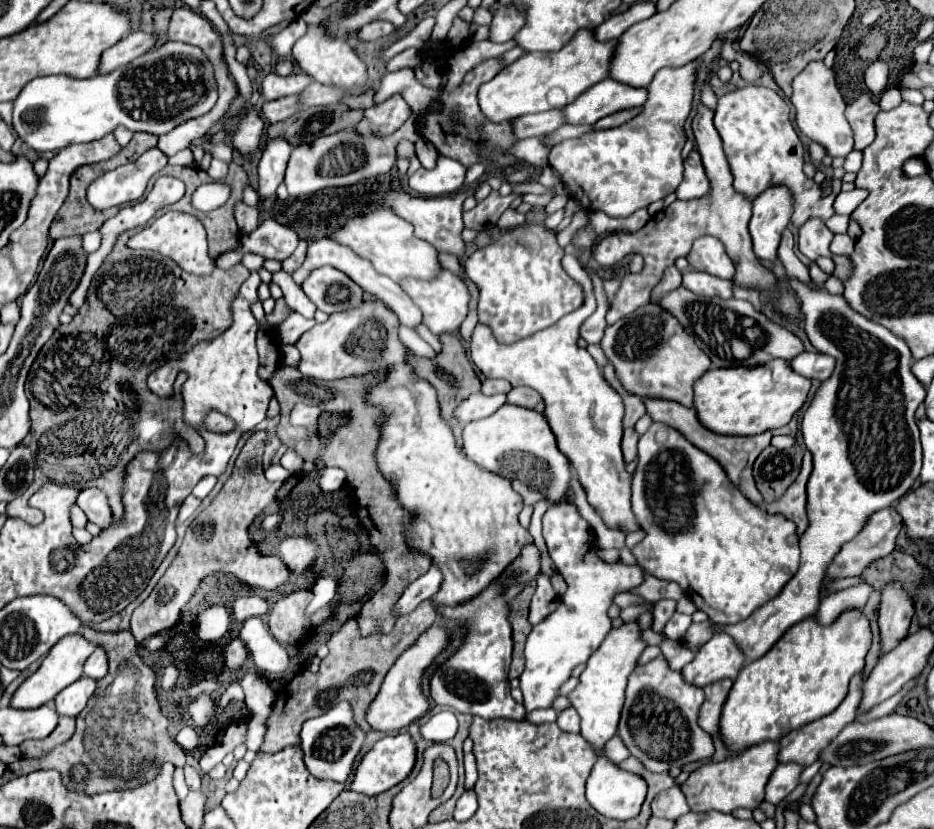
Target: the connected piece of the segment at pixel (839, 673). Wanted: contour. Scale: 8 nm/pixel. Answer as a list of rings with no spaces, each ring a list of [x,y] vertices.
[[[863,608],[843,610],[843,614],[839,614],[839,618],[829,626],[821,626],[815,616],[797,622],[779,638],[779,642],[763,658],[745,664],[739,676],[735,678],[735,684],[721,714],[721,738],[733,752],[739,752],[751,744],[779,740],[791,730],[797,730],[807,722],[833,712],[845,700],[851,678],[863,670],[871,642],[871,622],[865,616]]]

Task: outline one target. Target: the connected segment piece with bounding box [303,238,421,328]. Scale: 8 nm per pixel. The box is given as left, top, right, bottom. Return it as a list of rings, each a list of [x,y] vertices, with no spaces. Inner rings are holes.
[[[319,238],[319,240],[307,240],[307,258],[303,262],[303,272],[305,272],[305,278],[311,274],[311,270],[319,268],[319,266],[333,266],[345,274],[349,274],[349,278],[353,278],[353,282],[357,282],[369,296],[375,296],[377,300],[381,300],[387,308],[391,308],[397,316],[399,316],[399,322],[409,326],[409,328],[415,328],[417,324],[421,324],[421,310],[417,310],[417,306],[413,304],[413,300],[399,288],[397,282],[393,282],[389,276],[379,276],[377,270],[373,268],[373,264],[361,256],[357,256],[349,246],[341,246],[329,238]]]

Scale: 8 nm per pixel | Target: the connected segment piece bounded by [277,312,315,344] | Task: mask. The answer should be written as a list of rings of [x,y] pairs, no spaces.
[[[293,312],[277,330],[279,330],[279,342],[281,344],[295,344],[301,334],[305,334],[309,328],[315,326],[315,320],[307,320],[301,314]]]

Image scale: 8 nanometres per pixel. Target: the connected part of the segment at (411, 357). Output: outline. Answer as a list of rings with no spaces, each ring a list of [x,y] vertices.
[[[441,334],[439,340],[441,340],[443,348],[441,348],[439,354],[435,354],[435,358],[421,358],[421,356],[417,356],[415,352],[409,350],[409,354],[405,356],[405,362],[411,366],[411,370],[413,370],[413,374],[415,374],[417,378],[427,380],[427,382],[437,390],[441,416],[443,416],[443,420],[451,426],[459,450],[463,450],[463,448],[461,448],[463,424],[455,418],[455,408],[457,408],[463,400],[467,400],[471,394],[477,394],[477,392],[481,390],[481,380],[477,378],[477,374],[475,374],[475,370],[473,370],[473,364],[471,364],[471,360],[467,358],[467,352],[465,352],[465,348],[463,348],[463,344],[461,344],[461,340],[459,340],[457,334]]]

